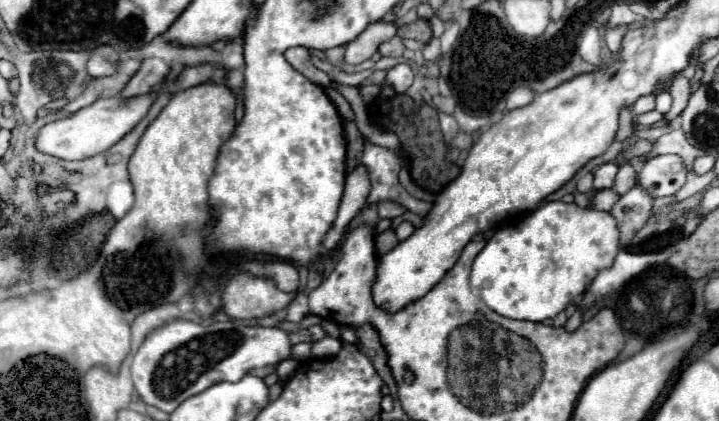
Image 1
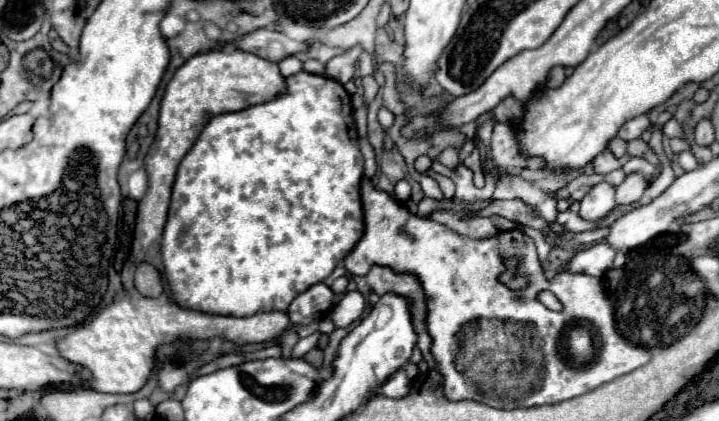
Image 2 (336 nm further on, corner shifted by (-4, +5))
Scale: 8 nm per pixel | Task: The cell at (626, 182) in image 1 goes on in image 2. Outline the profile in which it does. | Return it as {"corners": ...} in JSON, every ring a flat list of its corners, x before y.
{"corners":[[599,183,589,189,589,193,581,199,581,211,579,215,587,221,601,219,611,209,615,209,615,187,609,183]]}

